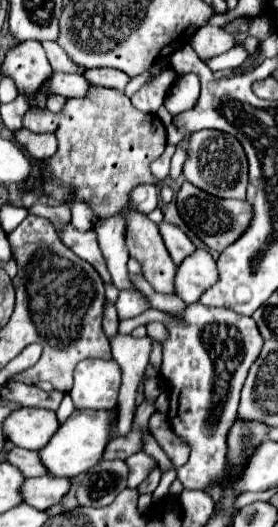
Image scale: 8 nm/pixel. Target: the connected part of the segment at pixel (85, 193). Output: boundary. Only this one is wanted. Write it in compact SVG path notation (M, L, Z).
M93 87L93 91L83 99L69 99L59 113L51 113L49 109L31 107L23 117L23 127L33 133L55 133L59 139L59 151L47 159L47 171L49 175L55 175L57 181L63 181L63 185L71 185L75 189L75 197L81 201L89 201L95 209L95 215L105 219L109 215L121 213L129 201L129 193L133 187L141 183L153 183L161 185L159 179L153 179L153 173L149 171L149 165L165 151L167 145L167 133L157 115L149 115L143 111L137 111L131 101L125 97L123 91L117 89L105 89L105 87Z

